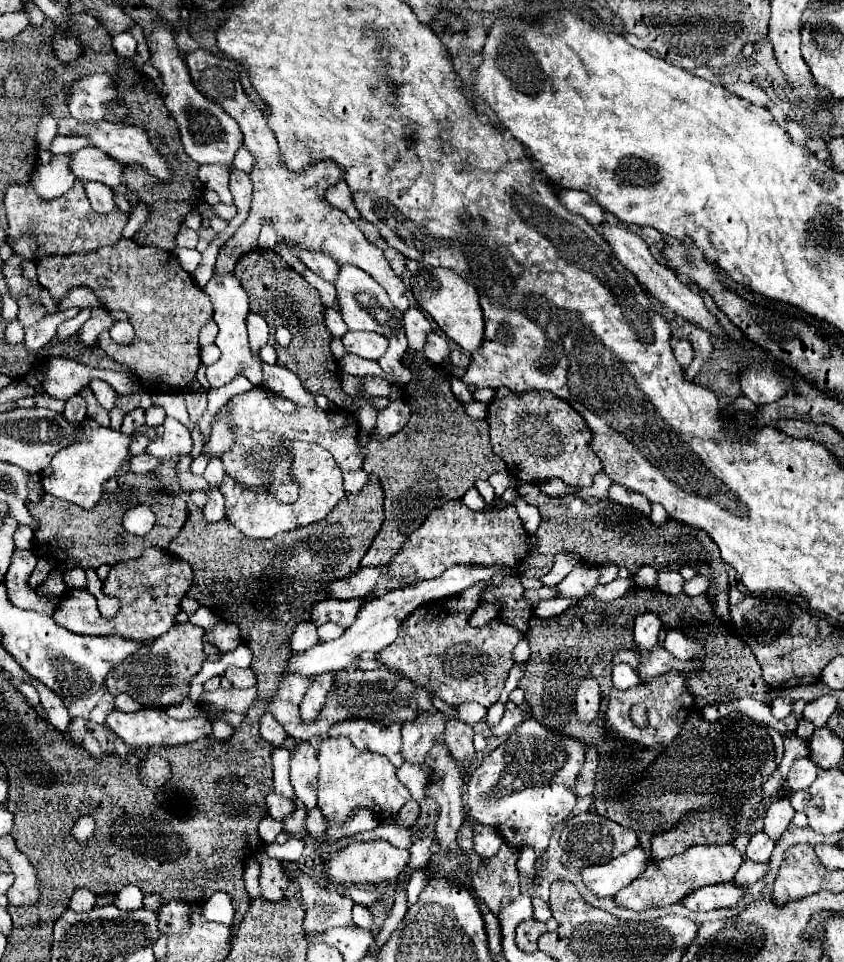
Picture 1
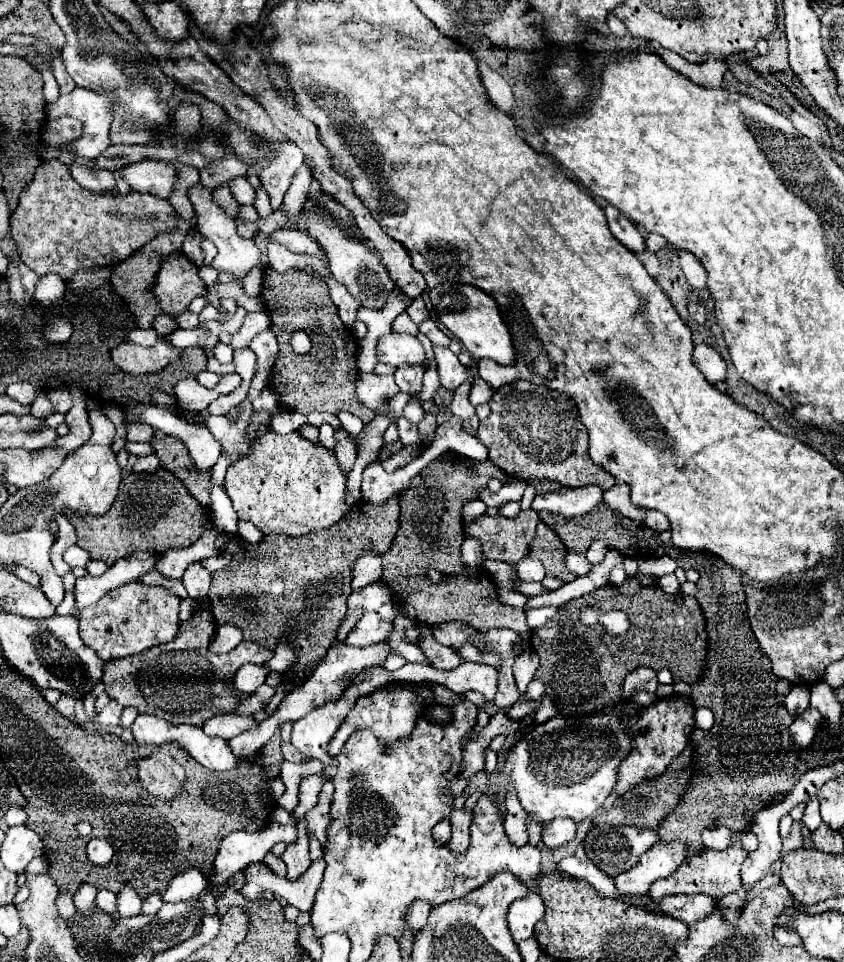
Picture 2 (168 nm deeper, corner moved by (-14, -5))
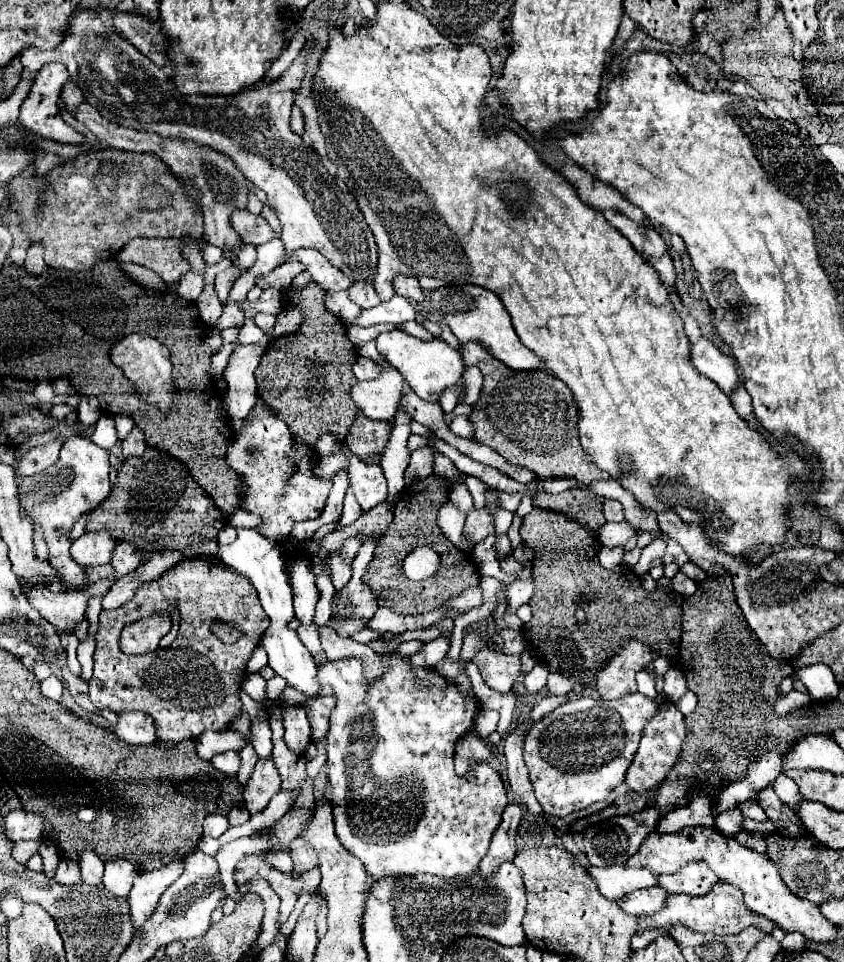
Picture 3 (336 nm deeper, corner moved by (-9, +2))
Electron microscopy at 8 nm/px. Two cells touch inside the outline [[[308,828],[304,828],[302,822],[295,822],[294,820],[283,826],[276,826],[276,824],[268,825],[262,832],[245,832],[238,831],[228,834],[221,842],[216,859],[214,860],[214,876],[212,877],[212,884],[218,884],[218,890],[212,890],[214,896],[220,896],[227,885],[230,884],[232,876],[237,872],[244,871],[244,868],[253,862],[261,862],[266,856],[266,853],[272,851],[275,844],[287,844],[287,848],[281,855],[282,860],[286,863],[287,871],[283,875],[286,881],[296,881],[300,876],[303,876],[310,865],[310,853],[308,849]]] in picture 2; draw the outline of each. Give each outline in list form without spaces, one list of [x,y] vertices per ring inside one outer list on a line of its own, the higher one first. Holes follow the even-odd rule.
[[[292,822],[283,826],[276,826],[276,824],[268,825],[262,832],[245,832],[238,831],[228,834],[221,842],[216,859],[214,860],[214,876],[212,877],[212,884],[218,884],[218,890],[212,890],[214,896],[220,896],[227,885],[230,884],[232,876],[237,872],[244,871],[244,868],[253,862],[261,862],[266,856],[266,853],[272,851],[275,844],[283,843],[290,845],[296,842],[297,839],[297,823]]]
[[[302,822],[297,823],[297,839],[290,845],[287,845],[286,850],[281,855],[282,860],[286,863],[287,871],[283,875],[286,881],[296,881],[300,876],[303,876],[310,865],[310,853],[308,849],[308,828],[304,828]]]

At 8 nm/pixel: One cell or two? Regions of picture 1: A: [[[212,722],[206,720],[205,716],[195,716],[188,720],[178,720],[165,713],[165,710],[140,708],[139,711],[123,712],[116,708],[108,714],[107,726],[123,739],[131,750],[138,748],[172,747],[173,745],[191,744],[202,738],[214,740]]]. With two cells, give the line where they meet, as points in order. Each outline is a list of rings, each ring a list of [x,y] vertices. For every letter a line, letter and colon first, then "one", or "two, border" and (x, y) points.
A: one

